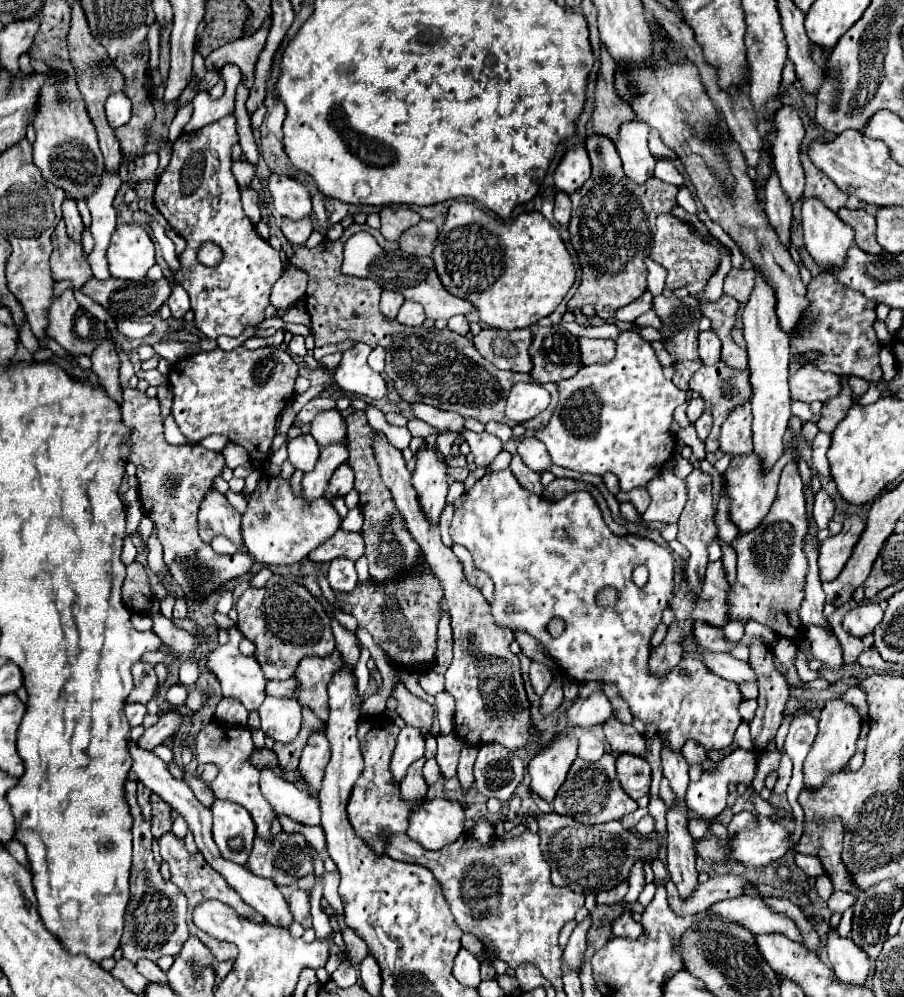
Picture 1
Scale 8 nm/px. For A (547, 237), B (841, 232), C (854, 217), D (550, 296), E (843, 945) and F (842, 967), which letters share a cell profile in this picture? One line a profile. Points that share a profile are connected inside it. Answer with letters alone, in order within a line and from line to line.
A D
B
C
E F

